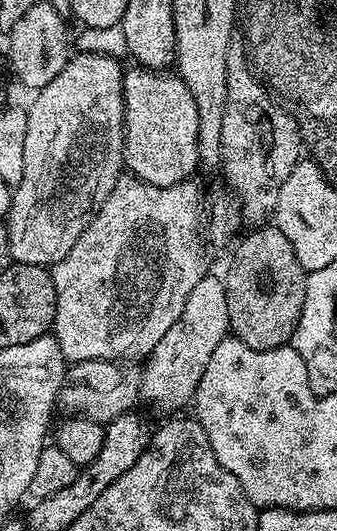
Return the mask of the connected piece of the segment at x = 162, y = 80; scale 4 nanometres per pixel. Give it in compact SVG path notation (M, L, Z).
M129 67L124 74L124 168L142 182L169 188L189 179L192 171L197 171L199 161L198 106L194 104L194 94L190 94L186 82L182 82L179 74L168 70Z

